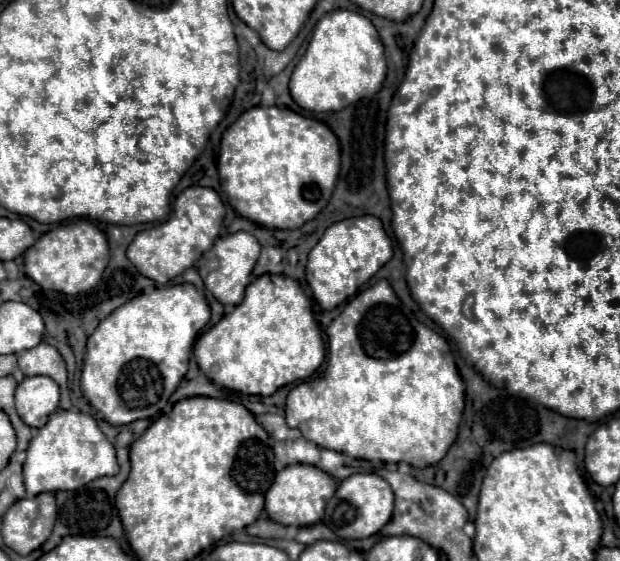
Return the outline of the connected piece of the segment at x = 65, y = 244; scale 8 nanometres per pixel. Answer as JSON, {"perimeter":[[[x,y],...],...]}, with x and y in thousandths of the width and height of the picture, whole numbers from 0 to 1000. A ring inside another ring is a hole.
{"perimeter":[[[121,392],[102,403],[85,406],[69,417],[44,453],[37,453],[40,488],[56,499],[66,513],[102,520],[102,524],[127,524],[147,517],[160,499],[176,467],[176,439],[169,417],[147,399],[144,392]]]}

